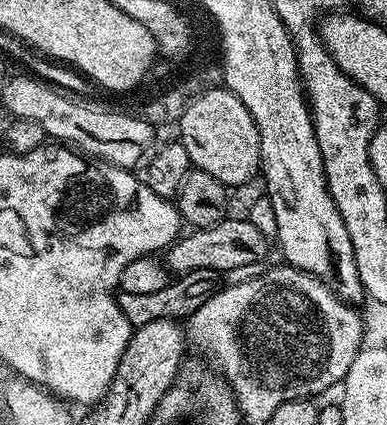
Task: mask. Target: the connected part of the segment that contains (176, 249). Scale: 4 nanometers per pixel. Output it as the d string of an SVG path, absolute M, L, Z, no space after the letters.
M242 216L234 217L204 229L195 229L188 237L183 235L172 241L165 253L166 268L175 275L205 270L211 275L217 274L216 272L225 275L231 268L242 267L254 261L262 262L266 258L269 239L249 220Z

